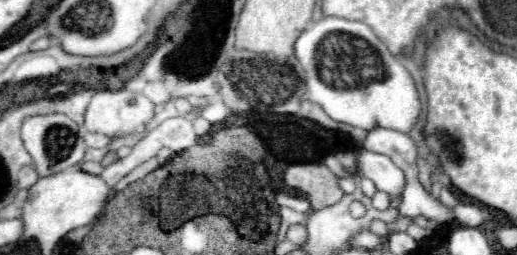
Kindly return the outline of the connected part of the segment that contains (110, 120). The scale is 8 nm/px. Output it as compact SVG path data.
M127 89L99 91L85 111L85 127L109 137L135 135L153 119L153 111L155 105L139 93Z

